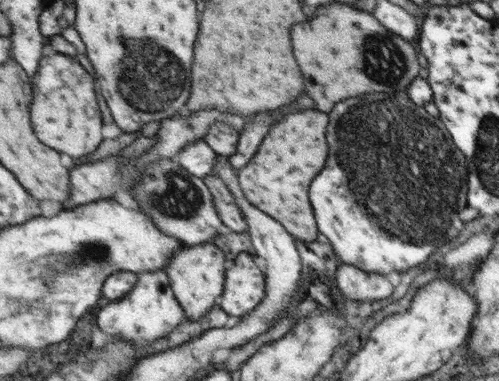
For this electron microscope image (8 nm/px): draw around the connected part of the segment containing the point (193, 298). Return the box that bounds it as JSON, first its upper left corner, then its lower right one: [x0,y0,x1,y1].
[166,242,225,322]

